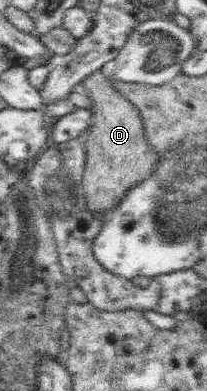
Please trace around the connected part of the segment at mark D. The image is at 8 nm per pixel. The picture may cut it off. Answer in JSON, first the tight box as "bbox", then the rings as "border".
{"bbox":[79,72,160,216],"border":[[[92,72],[81,81],[79,89],[94,105],[92,124],[88,128],[90,135],[85,144],[87,152],[82,191],[90,211],[104,211],[104,215],[108,216],[111,210],[121,204],[128,191],[151,177],[160,157],[152,150],[145,136],[139,109],[112,85],[103,72]]]}

